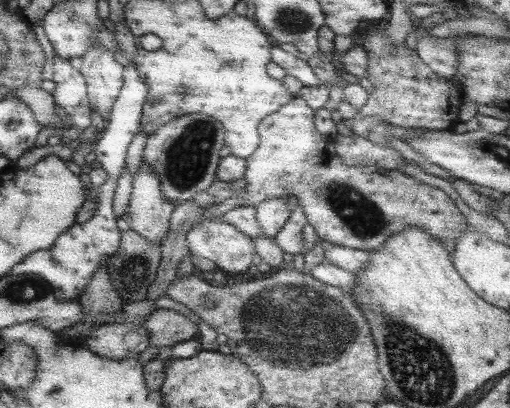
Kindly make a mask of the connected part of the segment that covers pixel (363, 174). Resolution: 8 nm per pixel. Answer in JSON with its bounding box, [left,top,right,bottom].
[197,97,467,255]

